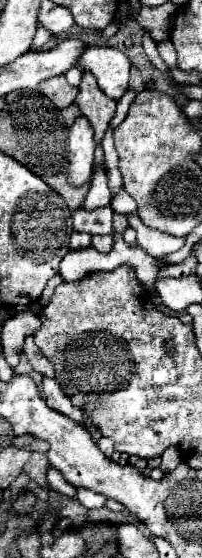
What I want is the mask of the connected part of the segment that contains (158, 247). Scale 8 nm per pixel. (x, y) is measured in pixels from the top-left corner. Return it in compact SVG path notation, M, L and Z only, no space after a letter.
M126 214L126 218L128 218L130 228L134 226L134 230L138 234L138 244L146 252L150 252L150 256L166 256L166 254L172 254L184 246L184 238L176 238L176 236L146 228L142 222L132 224L132 220L138 220L136 214Z

